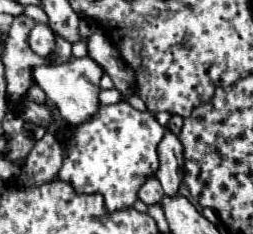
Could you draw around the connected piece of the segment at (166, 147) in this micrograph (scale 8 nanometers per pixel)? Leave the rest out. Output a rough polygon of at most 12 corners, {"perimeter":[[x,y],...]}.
{"perimeter":[[167,131],[159,143],[157,179],[165,195],[179,195],[185,177],[181,141]]}

